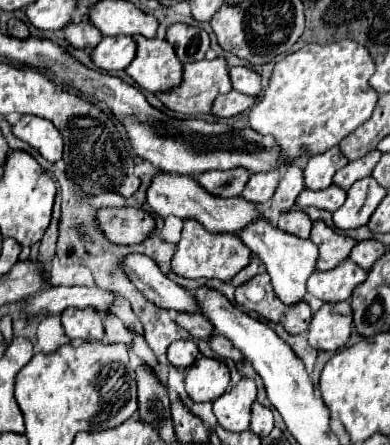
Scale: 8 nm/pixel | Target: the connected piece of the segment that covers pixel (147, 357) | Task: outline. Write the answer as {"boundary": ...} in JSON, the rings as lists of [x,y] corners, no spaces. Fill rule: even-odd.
{"boundary":[[[129,330],[133,336],[133,348],[129,350],[129,358],[131,360],[131,369],[135,370],[139,365],[146,364],[149,366],[157,378],[164,384],[167,379],[162,375],[161,371],[157,368],[158,360],[153,354],[145,339],[136,332]]]}

